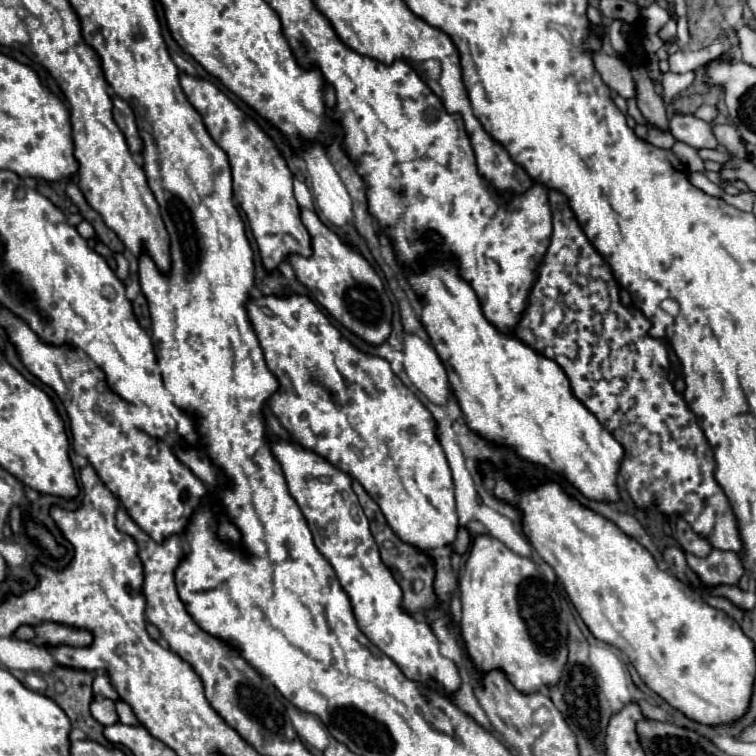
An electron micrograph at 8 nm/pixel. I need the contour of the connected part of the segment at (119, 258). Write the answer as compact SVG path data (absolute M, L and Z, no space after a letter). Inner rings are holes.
M123 253L114 254L117 263L116 275L123 281L129 277L129 262Z

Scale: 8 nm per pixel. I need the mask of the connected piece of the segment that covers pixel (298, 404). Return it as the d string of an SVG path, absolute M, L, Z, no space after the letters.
M270 295L250 299L248 313L264 349L266 365L280 383L280 389L268 401L272 413L280 419L292 441L318 453L334 467L360 481L366 493L380 505L392 531L402 541L416 545L436 561L434 589L438 601L448 603L458 585L452 571L450 547L458 531L458 513L450 465L440 447L438 427L432 413L394 375L388 361L358 351L308 297L292 295L288 299L278 299Z

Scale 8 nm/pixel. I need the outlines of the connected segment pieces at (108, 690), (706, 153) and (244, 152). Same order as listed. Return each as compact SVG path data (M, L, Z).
M96 673L96 679L94 679L94 695L98 695L98 697L106 697L106 699L112 699L112 701L118 701L120 697L118 697L118 693L114 691L114 687L110 685L110 679L108 679L108 675L106 673Z
M718 147L718 149L696 149L698 155L702 159L710 159L710 161L716 161L716 163L724 163L730 159L730 155L724 151L724 147Z
M182 73L180 83L188 101L202 115L210 137L226 151L230 159L234 201L242 207L242 211L248 217L250 229L260 249L264 269L268 273L278 271L280 263L294 253L310 257L310 235L300 221L300 207L292 193L292 173L276 143L250 115L246 115L236 103L232 103L224 93L220 93L220 89L210 81Z

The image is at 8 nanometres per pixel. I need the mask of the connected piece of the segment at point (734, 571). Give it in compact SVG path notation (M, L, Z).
M712 549L708 557L694 557L692 553L686 555L688 567L706 583L706 585L736 585L744 573L742 561L738 553Z

